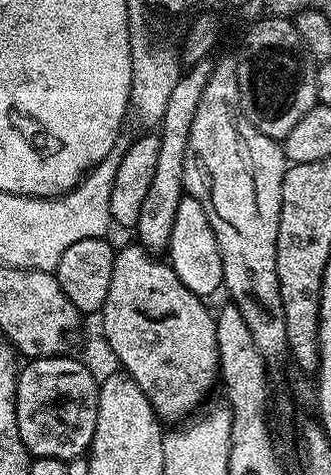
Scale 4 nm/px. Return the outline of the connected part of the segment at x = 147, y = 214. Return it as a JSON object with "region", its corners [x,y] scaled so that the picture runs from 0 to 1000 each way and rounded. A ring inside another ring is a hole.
{"region":[[[631,122],[571,139],[547,156],[514,202],[508,227],[495,234],[495,251],[474,282],[483,293],[483,328],[471,335],[471,368],[459,368],[447,411],[435,411],[435,427],[423,436],[411,476],[420,499],[414,505],[435,524],[498,526],[520,503],[520,474],[532,469],[532,436],[544,436],[544,419],[556,413],[556,335],[568,318],[568,284],[580,284],[592,225],[604,225],[604,202],[625,183],[644,139]]]}

